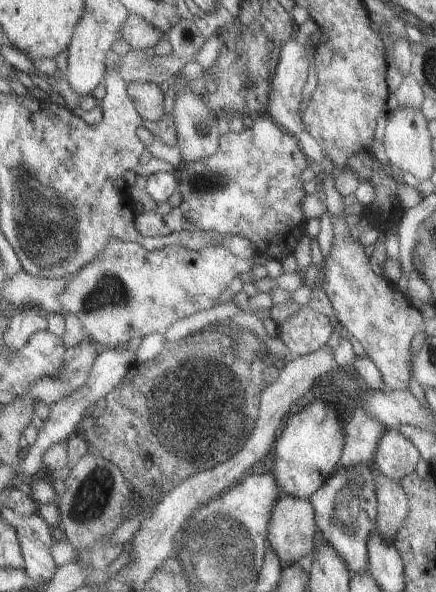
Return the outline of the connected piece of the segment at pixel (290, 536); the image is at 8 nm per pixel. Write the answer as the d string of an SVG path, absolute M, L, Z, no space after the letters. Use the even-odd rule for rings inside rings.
M281 496L276 500L276 504L270 510L270 522L266 526L266 544L278 556L282 569L296 563L298 558L312 550L314 530L317 530L314 524L314 514L307 499Z

